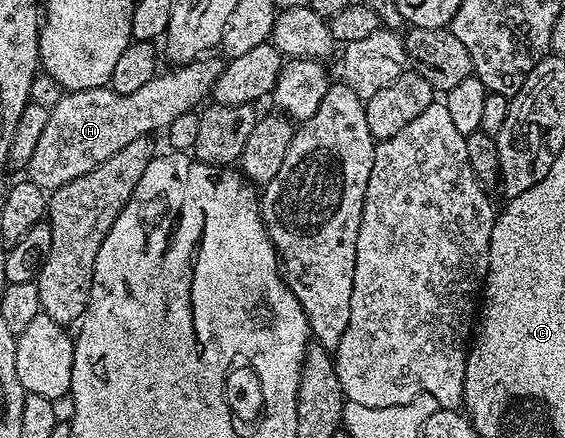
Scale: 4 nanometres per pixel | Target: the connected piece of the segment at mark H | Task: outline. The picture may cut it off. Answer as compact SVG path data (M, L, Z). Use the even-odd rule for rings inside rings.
M203 54L189 64L170 70L174 72L163 71L161 74L156 74L152 82L144 82L144 86L140 86L140 90L132 90L132 94L120 94L109 86L62 94L62 97L52 104L48 126L44 126L40 142L36 142L36 150L28 165L28 178L47 190L62 187L72 179L86 174L98 164L104 163L106 159L112 158L118 151L129 149L133 140L138 140L149 132L158 132L161 128L162 131L169 129L170 123L180 118L180 114L195 111L213 93L214 83L216 78L220 78L224 63L221 55L218 55L219 57L214 55L218 54Z

